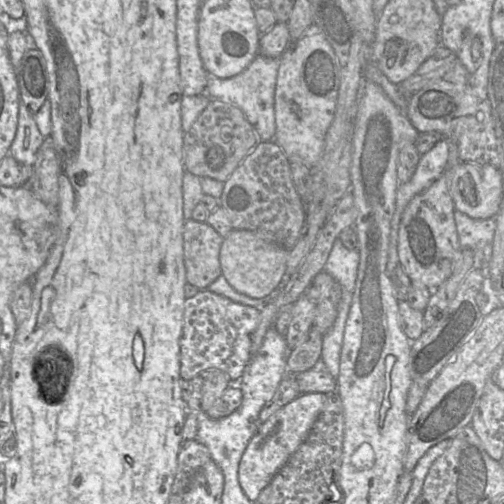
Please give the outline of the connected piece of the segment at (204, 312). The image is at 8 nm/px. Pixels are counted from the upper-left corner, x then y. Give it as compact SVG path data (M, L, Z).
M202 289L185 300L184 325L180 339L180 377L190 381L207 369L220 369L232 382L243 375L251 358L251 335L261 320L261 312L252 306L234 302Z

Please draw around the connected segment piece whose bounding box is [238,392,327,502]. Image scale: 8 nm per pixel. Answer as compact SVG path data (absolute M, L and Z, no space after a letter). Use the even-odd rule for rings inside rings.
M324 393L300 394L292 402L276 411L267 421L259 424L258 431L249 441L238 468L238 481L251 502L258 498L260 492L306 440L326 401L327 394Z

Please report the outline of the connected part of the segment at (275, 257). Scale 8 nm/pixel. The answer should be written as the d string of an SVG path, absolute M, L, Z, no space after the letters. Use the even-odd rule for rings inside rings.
M232 229L223 238L220 249L222 275L237 292L263 299L281 283L287 267L288 252L289 250L266 241L253 231Z

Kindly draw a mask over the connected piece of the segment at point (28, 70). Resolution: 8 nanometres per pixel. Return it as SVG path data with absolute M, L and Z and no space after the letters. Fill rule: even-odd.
M30 47L24 53L16 73L20 99L32 114L36 114L49 93L49 76L41 51Z

